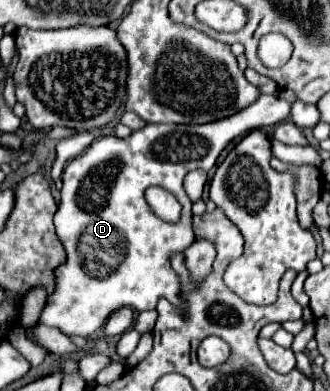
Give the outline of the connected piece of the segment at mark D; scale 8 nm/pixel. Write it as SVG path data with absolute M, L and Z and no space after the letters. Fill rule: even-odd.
M261 95L251 107L245 107L243 111L237 111L235 115L229 115L227 119L217 119L203 125L145 125L139 131L133 131L129 139L119 139L115 135L107 135L91 143L91 147L77 155L69 165L65 167L61 179L61 201L59 209L55 213L55 227L61 243L67 251L67 261L57 269L57 291L47 299L45 309L41 311L39 323L47 327L57 327L65 335L93 335L99 327L105 325L107 317L121 309L121 307L133 307L137 311L149 311L157 307L159 297L165 297L175 305L183 315L187 315L187 301L181 295L181 283L177 273L171 269L169 255L181 249L187 249L195 241L195 233L192 228L193 202L185 189L183 179L189 171L195 169L211 169L221 151L237 137L243 137L251 133L253 129L263 129L277 125L285 119L289 119L291 103L277 95ZM147 187L163 187L169 193L177 197L181 203L181 221L179 223L167 223L159 219L151 207L145 201L145 189Z

